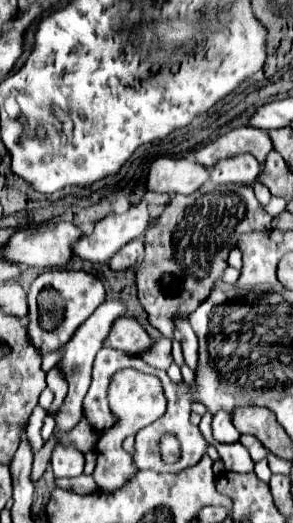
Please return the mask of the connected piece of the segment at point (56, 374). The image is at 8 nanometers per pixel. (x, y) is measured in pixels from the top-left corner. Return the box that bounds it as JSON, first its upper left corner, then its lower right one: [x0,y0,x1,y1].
[47,367,67,411]

